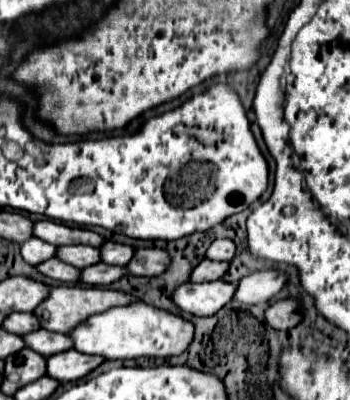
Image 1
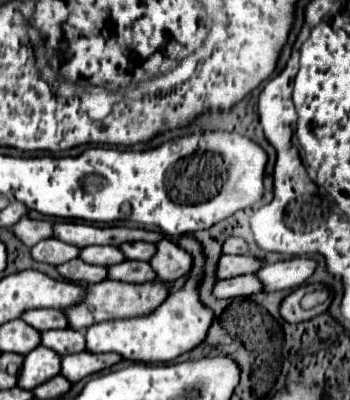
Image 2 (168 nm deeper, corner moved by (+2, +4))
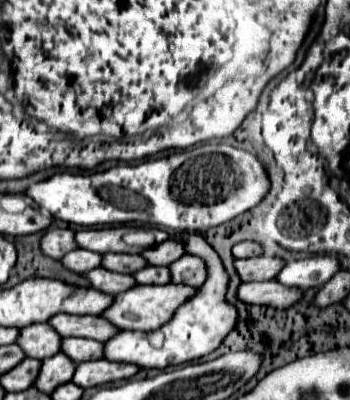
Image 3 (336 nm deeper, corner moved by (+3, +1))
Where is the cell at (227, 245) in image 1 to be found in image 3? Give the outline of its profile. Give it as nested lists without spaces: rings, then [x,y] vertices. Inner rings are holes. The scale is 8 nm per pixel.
[[[238,242],[232,248],[232,254],[234,254],[234,258],[252,258],[252,256],[260,256],[262,248],[256,242]]]

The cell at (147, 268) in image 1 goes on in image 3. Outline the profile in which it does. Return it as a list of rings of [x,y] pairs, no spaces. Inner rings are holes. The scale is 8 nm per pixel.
[[[190,254],[180,256],[168,268],[172,274],[172,284],[186,284],[186,286],[198,288],[206,276],[204,260],[200,260],[198,256],[190,256]]]

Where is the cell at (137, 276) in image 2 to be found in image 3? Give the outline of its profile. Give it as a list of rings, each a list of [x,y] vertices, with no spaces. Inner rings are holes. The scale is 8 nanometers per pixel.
[[[146,266],[134,274],[136,284],[168,284],[170,270],[166,266]]]

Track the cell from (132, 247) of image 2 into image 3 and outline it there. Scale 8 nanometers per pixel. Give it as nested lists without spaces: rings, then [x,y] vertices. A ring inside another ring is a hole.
[[[166,240],[162,244],[146,248],[140,256],[152,266],[170,266],[182,254],[184,254],[184,248],[180,248],[180,244],[174,244],[174,240]]]

